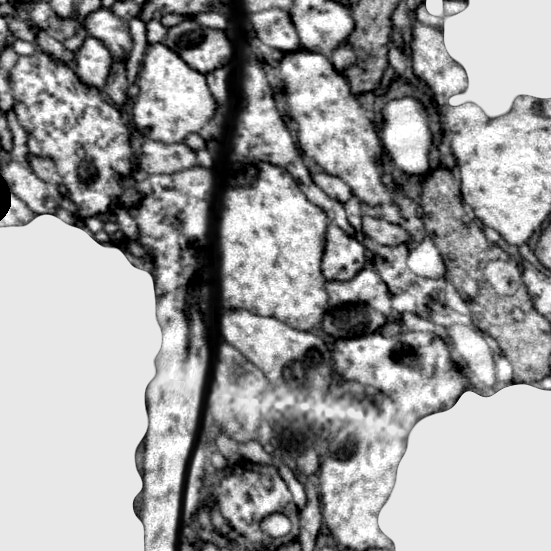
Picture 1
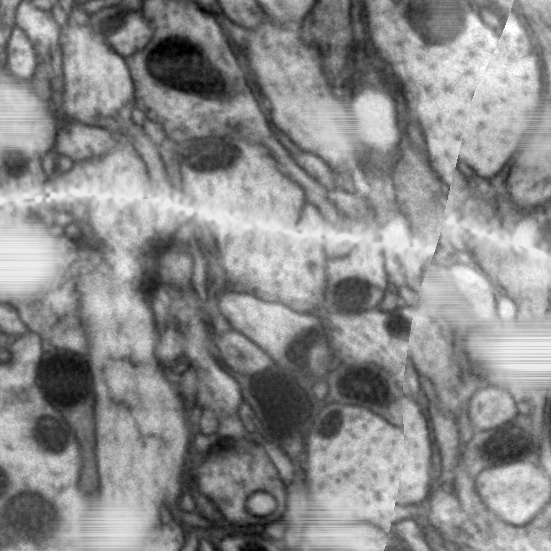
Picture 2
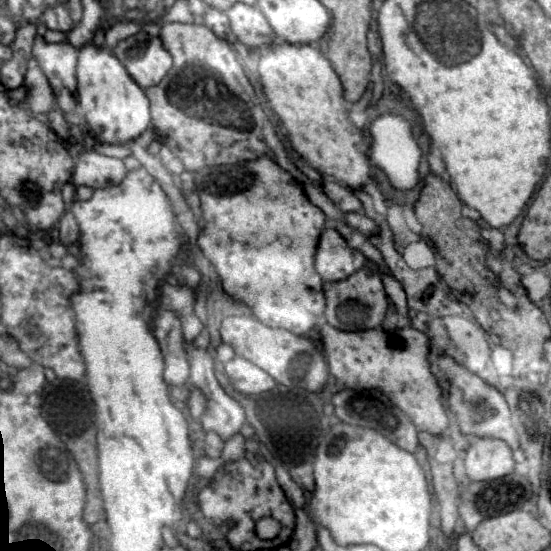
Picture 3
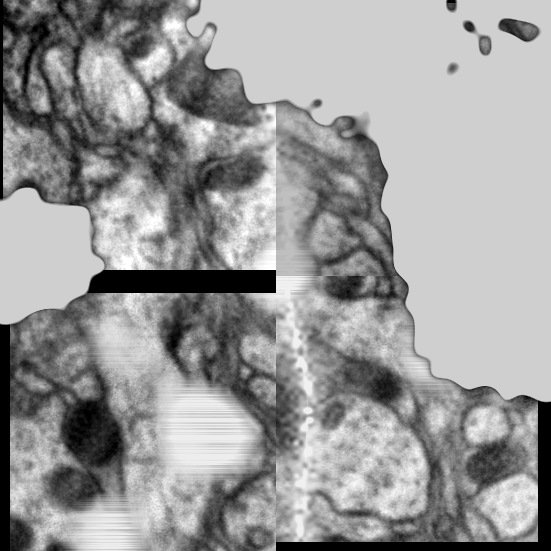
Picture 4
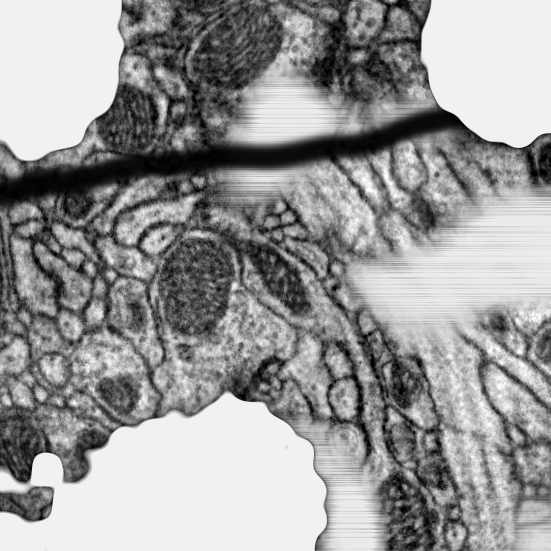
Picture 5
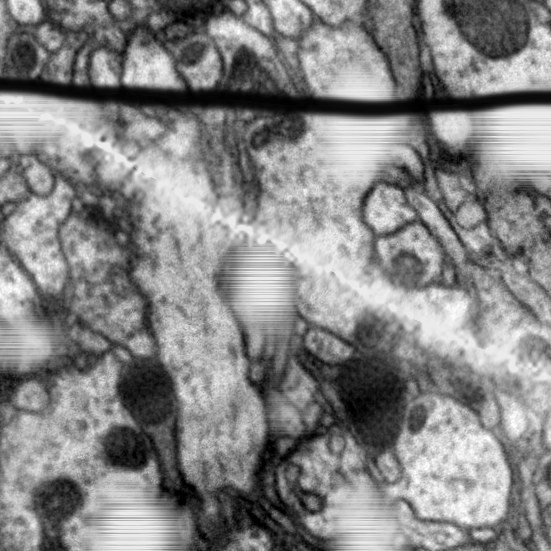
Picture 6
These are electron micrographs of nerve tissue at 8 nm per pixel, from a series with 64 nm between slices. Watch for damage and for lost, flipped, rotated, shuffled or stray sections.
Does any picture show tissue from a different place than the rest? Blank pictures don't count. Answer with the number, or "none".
5

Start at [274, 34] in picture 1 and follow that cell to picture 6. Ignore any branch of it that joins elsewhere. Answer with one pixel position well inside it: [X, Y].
[291, 16]

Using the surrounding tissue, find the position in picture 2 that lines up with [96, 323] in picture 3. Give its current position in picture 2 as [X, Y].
[95, 295]

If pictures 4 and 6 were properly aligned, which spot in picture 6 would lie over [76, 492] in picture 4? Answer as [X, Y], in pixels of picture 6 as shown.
[131, 451]

